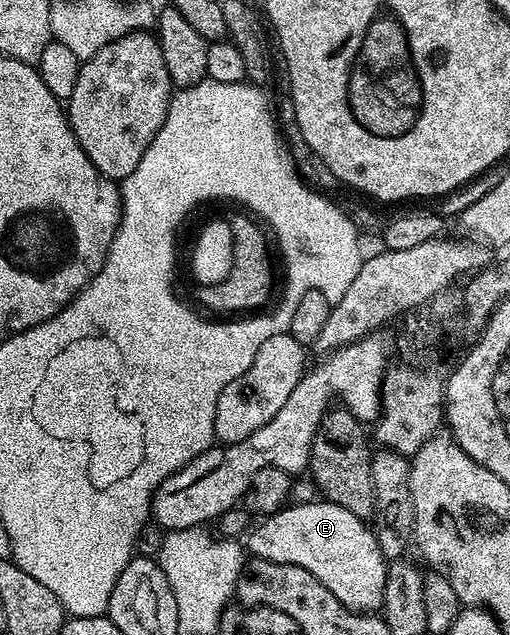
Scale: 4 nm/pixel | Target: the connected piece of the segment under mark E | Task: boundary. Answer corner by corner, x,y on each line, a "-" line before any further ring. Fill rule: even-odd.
326,499
299,501
258,520
248,530
247,549
258,561
291,563
303,567
303,571
311,571
343,607
353,613
373,615
383,606
389,565
377,542
377,534
369,525
368,520
338,503

